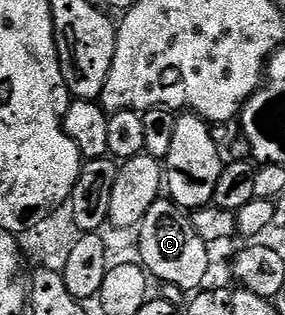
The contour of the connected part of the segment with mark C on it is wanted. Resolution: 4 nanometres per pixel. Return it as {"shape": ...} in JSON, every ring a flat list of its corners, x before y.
{"shape":[[167,196,157,198,155,204,150,208,150,212,146,212,138,229,140,262,155,281,157,278,158,281,165,282,168,286,177,286,180,290,192,290,191,292,199,291,205,285,204,277,208,274,209,243,204,242,202,236,195,231,191,217,181,210,171,198]]}

